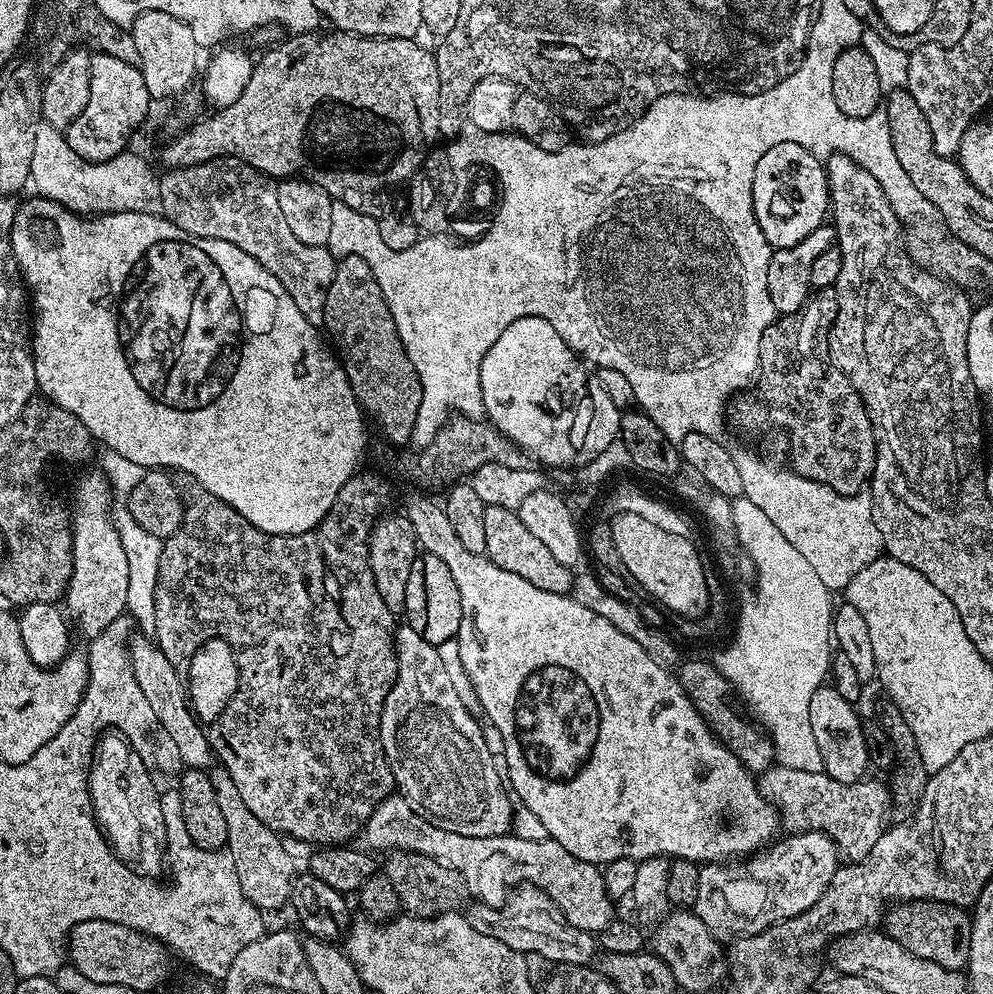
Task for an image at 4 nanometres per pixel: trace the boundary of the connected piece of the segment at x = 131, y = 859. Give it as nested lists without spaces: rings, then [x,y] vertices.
[[[115,730],[105,731],[96,745],[92,770],[88,774],[88,793],[92,799],[92,813],[96,815],[96,823],[99,824],[104,839],[112,845],[112,851],[137,872],[149,878],[156,878],[159,877],[160,867],[163,869],[166,864],[167,836],[162,818],[161,789],[156,788],[148,768],[146,761],[129,744],[127,736]]]

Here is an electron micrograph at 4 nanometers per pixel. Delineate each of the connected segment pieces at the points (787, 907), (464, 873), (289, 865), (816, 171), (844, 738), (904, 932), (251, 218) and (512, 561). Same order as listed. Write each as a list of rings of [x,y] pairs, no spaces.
[[[797,832],[787,838],[789,840],[782,844],[777,843],[739,862],[709,862],[701,867],[698,874],[698,898],[694,911],[712,931],[713,936],[717,938],[756,936],[774,924],[781,924],[784,920],[810,910],[810,906],[814,906],[814,902],[822,898],[838,867],[836,843],[825,832]]]
[[[393,794],[387,796],[374,810],[364,826],[363,840],[365,849],[377,848],[381,854],[399,850],[434,858],[439,864],[454,869],[464,879],[469,893],[488,904],[484,906],[492,910],[503,905],[509,886],[519,886],[527,882],[541,888],[562,910],[566,922],[570,922],[570,926],[578,926],[578,930],[599,934],[614,919],[614,900],[608,895],[604,885],[603,871],[595,864],[576,858],[574,854],[570,854],[570,850],[551,838],[531,840],[518,838],[515,834],[470,838],[466,834],[454,834],[423,820],[409,806],[404,796]]]
[[[217,767],[217,772],[211,773],[214,794],[218,794],[218,807],[226,817],[226,834],[228,843],[226,849],[234,858],[234,870],[248,901],[255,908],[271,914],[275,908],[289,903],[292,894],[292,882],[298,869],[292,861],[290,853],[284,849],[285,841],[267,824],[263,824],[242,802],[242,794],[238,794],[238,786],[234,786],[234,778],[223,768]]]
[[[778,142],[778,146],[770,146],[762,158],[758,158],[758,166],[754,170],[754,214],[758,218],[758,226],[762,226],[762,234],[766,234],[766,242],[773,249],[789,248],[794,242],[802,242],[806,234],[825,223],[830,212],[828,194],[828,173],[822,160],[808,149],[794,142]]]
[[[822,686],[810,697],[810,730],[814,730],[818,759],[823,771],[843,784],[859,784],[870,768],[864,720],[852,708],[853,701],[842,698],[835,686]]]
[[[901,900],[887,909],[882,920],[882,928],[887,936],[894,938],[898,946],[910,950],[918,958],[926,958],[930,962],[938,962],[938,966],[946,966],[957,970],[967,969],[970,958],[970,934],[972,933],[972,916],[963,908],[955,908],[953,904],[943,904],[937,900]]]
[[[231,158],[208,160],[205,164],[189,168],[173,168],[163,174],[165,176],[161,175],[159,182],[162,198],[160,212],[164,219],[178,226],[178,230],[186,230],[186,234],[191,236],[230,242],[238,246],[238,250],[246,250],[250,258],[262,262],[262,266],[266,266],[266,270],[270,270],[270,274],[274,274],[274,278],[278,278],[278,282],[286,286],[290,298],[294,298],[294,306],[302,310],[302,314],[311,324],[323,325],[326,294],[334,278],[337,257],[333,256],[327,247],[310,246],[294,238],[286,218],[282,218],[282,206],[278,206],[276,184],[269,177],[242,160]]]
[[[487,506],[484,509],[484,520],[486,525],[484,555],[490,562],[494,562],[494,566],[502,566],[502,570],[510,570],[510,574],[526,578],[526,582],[530,582],[530,586],[538,586],[538,590],[554,594],[571,593],[573,569],[562,566],[562,562],[558,562],[558,558],[550,554],[549,548],[535,534],[530,534],[530,530],[522,522],[519,511],[506,506]]]

